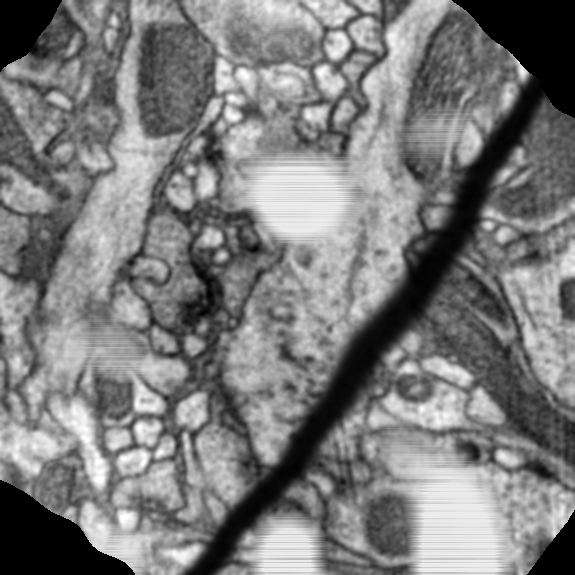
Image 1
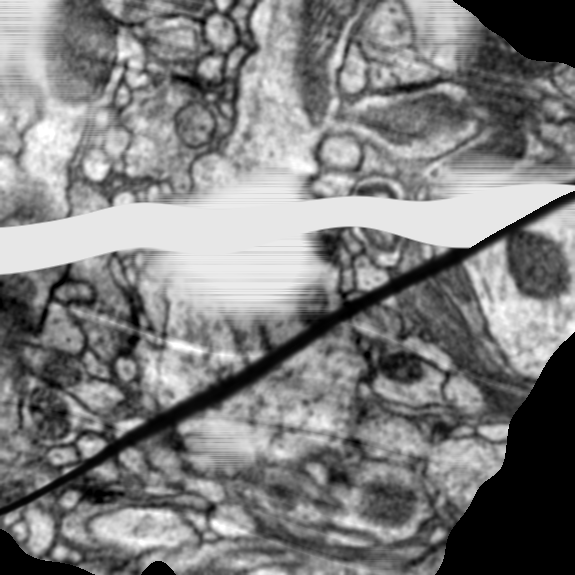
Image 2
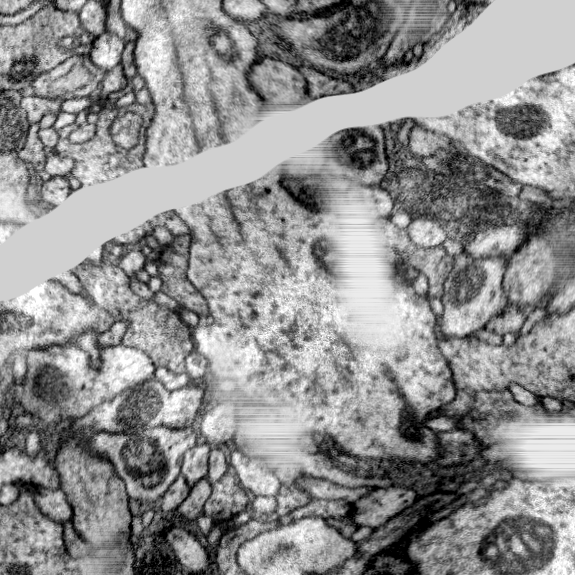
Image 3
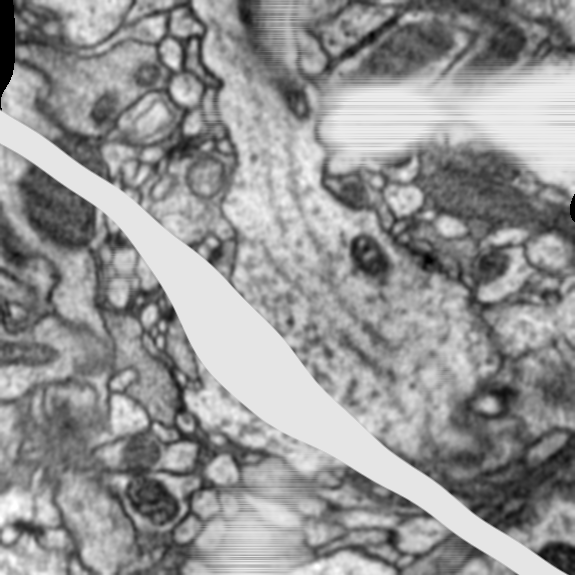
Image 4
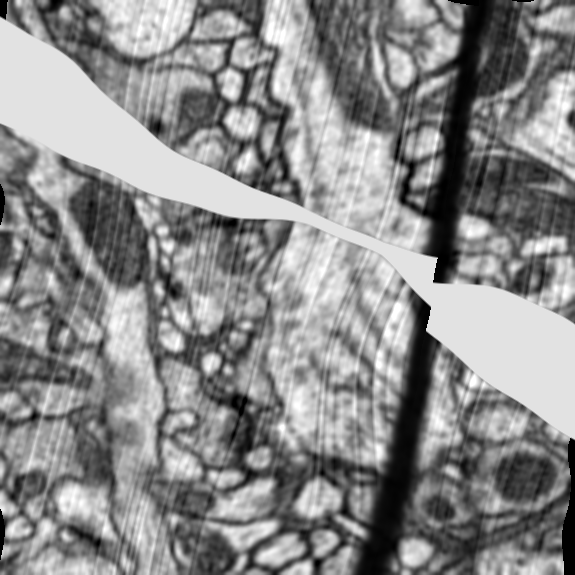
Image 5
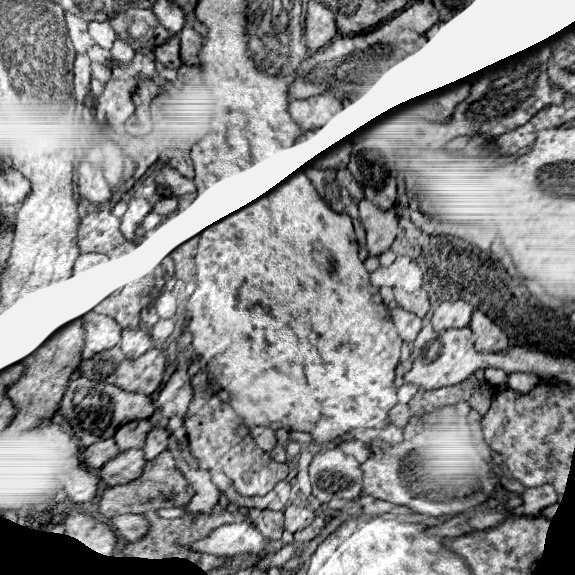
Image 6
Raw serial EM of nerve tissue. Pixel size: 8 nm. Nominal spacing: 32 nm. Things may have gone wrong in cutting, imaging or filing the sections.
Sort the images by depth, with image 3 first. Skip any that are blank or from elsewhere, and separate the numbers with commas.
3, 4, 2, 5, 1, 6

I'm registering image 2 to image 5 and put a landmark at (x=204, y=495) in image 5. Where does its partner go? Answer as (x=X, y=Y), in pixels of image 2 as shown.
(x=75, y=372)

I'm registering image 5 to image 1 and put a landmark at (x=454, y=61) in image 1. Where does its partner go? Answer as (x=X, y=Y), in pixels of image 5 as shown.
(x=343, y=5)

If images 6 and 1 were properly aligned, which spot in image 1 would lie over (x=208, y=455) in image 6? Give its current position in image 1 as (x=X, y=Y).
(x=207, y=476)

